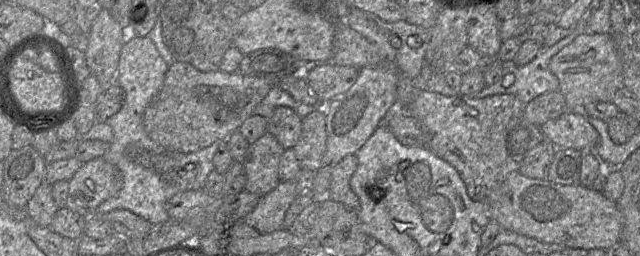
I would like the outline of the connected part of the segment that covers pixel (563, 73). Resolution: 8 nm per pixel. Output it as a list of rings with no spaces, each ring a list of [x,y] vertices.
[[[584,33],[555,54],[549,63],[550,70],[559,81],[559,91],[565,97],[568,111],[583,111],[591,102],[612,102],[615,93],[623,86],[623,67],[611,34]]]

